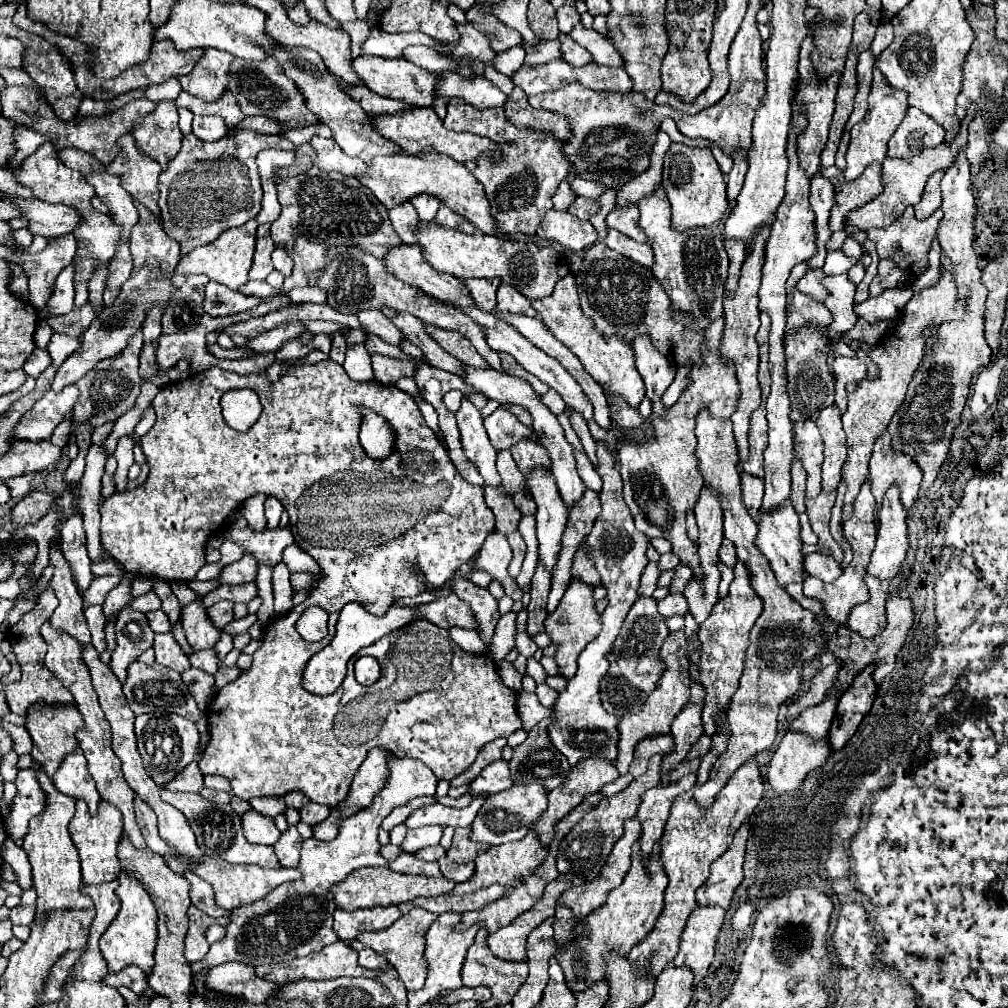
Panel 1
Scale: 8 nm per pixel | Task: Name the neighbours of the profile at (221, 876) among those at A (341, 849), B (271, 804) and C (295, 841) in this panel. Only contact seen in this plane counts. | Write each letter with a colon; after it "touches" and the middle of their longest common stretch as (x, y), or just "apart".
A: touches (273, 889)
B: apart
C: touches (288, 867)

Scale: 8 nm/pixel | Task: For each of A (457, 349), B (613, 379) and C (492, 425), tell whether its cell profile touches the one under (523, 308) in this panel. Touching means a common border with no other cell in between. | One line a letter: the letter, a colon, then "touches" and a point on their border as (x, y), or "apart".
A: apart
B: touches (534, 309)
C: apart

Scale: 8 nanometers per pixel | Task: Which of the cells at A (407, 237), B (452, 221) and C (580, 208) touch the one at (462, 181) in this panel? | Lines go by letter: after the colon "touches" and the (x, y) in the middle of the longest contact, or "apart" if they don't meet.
A: touches (398, 204)
B: touches (460, 215)
C: apart

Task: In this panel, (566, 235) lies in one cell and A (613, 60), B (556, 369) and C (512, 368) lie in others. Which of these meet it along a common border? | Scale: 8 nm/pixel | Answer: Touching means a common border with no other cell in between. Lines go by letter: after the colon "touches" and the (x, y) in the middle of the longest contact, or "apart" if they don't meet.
A: apart
B: apart
C: apart

